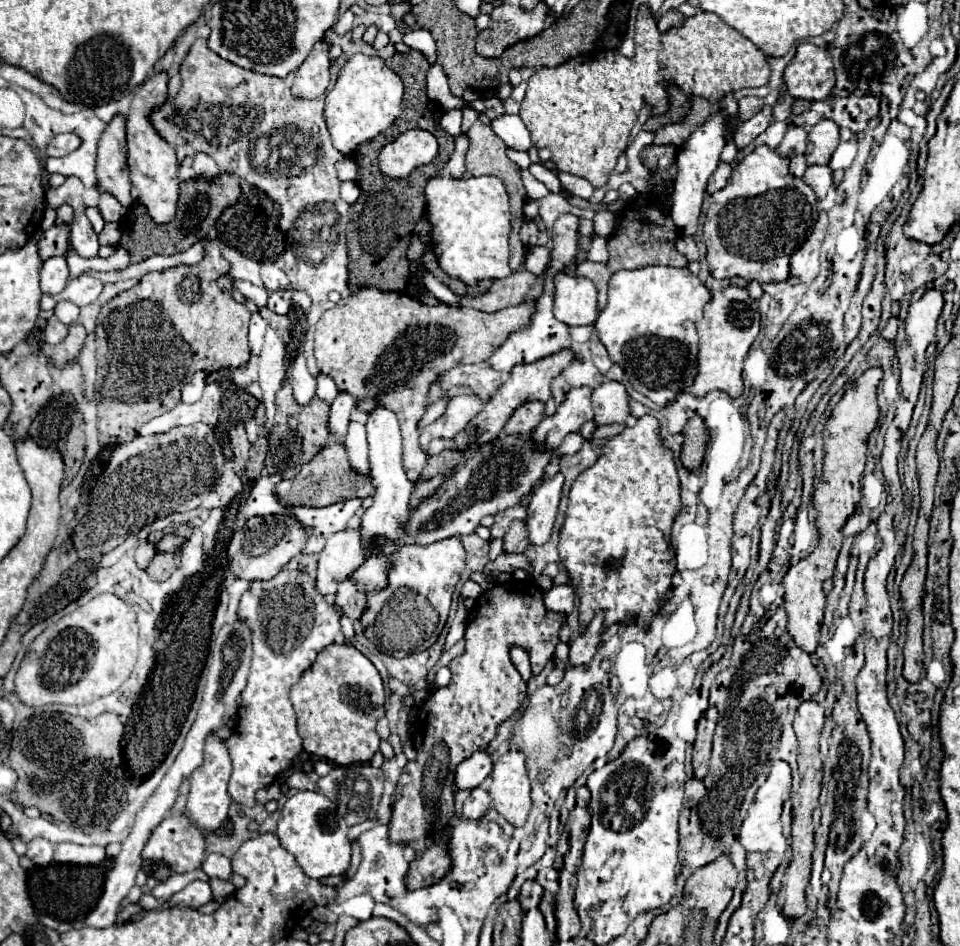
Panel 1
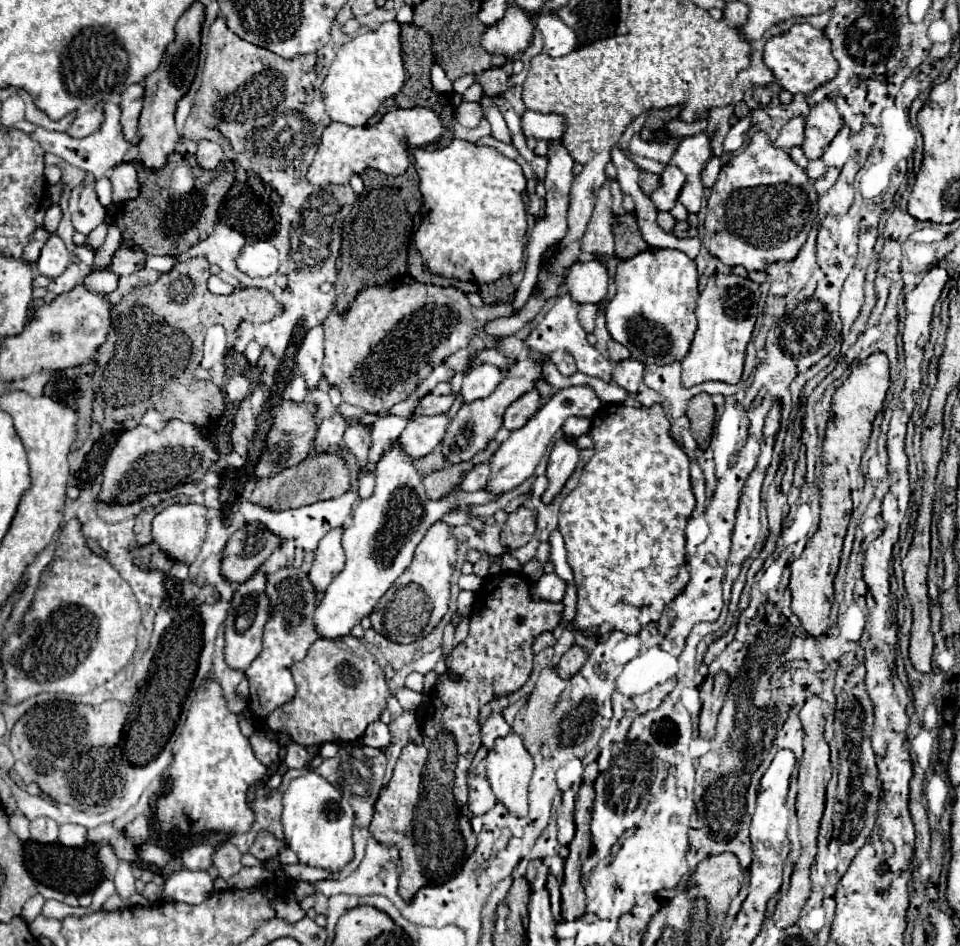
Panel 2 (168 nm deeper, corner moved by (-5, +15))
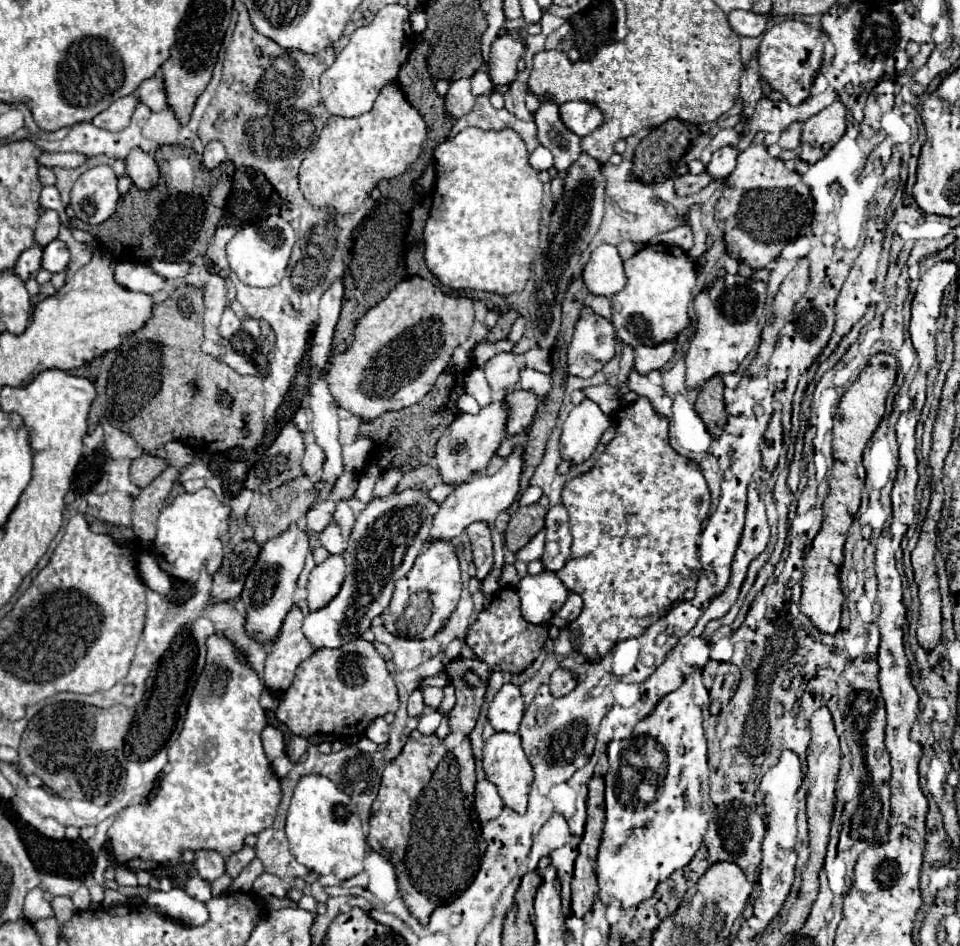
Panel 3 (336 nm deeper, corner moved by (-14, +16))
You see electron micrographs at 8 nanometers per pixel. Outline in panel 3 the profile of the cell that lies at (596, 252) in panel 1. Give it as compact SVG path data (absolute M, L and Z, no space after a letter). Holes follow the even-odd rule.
M647 244L643 250L639 250L629 260L625 260L625 274L629 278L627 286L611 298L611 308L613 308L611 322L617 330L619 342L629 344L631 348L637 348L641 344L653 346L679 336L681 330L689 326L689 304L693 300L693 290L695 290L695 262L687 256L687 252L667 244L655 244L655 246Z

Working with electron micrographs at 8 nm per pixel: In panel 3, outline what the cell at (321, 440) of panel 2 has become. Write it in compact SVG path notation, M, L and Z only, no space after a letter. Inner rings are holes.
M307 436L307 440L305 440L305 458L303 458L303 464L301 464L303 474L309 476L309 478L315 478L317 472L321 472L323 462L325 462L325 456L323 456L321 448L313 440L309 440L309 436Z

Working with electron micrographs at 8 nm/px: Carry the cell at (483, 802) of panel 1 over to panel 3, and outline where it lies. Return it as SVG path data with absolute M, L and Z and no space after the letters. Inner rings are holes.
M481 780L475 786L475 810L481 820L493 820L503 810L503 802L497 794L497 788L489 780Z

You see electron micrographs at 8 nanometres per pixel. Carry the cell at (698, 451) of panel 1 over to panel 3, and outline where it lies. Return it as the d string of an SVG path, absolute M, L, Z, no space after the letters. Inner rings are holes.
M713 376L711 380L707 380L697 396L695 402L695 410L701 416L701 420L705 422L709 434L713 438L717 438L725 424L727 424L727 412L725 412L725 402L723 402L723 380L721 376Z

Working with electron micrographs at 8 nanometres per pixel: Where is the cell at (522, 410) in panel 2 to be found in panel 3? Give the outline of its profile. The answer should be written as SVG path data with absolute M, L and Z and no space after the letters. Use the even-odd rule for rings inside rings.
M513 390L505 396L505 404L509 408L505 432L511 436L525 432L531 426L535 410L539 406L537 396L529 390Z

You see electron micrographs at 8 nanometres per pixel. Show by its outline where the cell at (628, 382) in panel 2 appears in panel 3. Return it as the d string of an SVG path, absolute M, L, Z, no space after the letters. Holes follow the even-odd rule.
M667 340L667 344L635 348L635 370L639 374L649 374L651 370L663 368L675 354L675 344L675 340Z

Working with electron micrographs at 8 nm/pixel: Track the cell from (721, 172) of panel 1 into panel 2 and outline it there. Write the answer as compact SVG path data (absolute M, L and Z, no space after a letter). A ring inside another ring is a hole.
M712 157L712 159L708 161L708 165L704 167L704 171L702 171L704 187L712 187L712 185L716 183L716 177L718 177L720 169L722 169L722 157Z

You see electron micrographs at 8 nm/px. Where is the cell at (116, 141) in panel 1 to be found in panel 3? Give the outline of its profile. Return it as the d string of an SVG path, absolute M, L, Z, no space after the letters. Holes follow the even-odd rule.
M151 76L149 80L145 80L137 88L137 94L139 94L139 100L143 104L147 104L153 112L159 112L167 106L167 94L165 94L165 86L163 86L161 76Z

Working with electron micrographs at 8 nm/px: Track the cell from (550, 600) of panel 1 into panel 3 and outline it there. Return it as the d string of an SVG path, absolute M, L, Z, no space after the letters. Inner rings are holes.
M555 572L525 576L515 590L519 592L523 618L531 624L547 624L547 620L565 604L569 594Z

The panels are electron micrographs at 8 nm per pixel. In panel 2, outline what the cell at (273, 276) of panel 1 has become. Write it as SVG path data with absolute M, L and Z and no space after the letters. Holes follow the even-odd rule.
M256 241L244 247L236 263L250 277L268 277L278 271L278 251L268 241Z

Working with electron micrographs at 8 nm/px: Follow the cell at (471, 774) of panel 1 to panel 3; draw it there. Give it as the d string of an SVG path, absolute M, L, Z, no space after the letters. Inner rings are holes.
M507 682L501 686L489 708L489 722L497 732L517 732L523 718L523 696L519 686Z

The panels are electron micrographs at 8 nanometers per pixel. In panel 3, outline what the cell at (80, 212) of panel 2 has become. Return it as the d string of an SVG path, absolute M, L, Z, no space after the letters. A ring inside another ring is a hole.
M105 164L85 170L71 190L75 216L87 224L105 222L117 210L117 200L117 176Z

